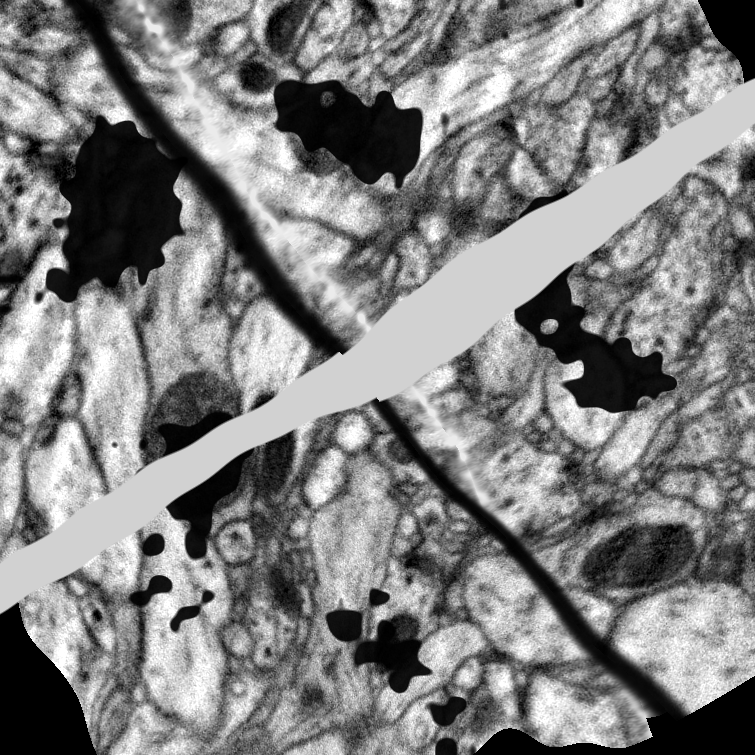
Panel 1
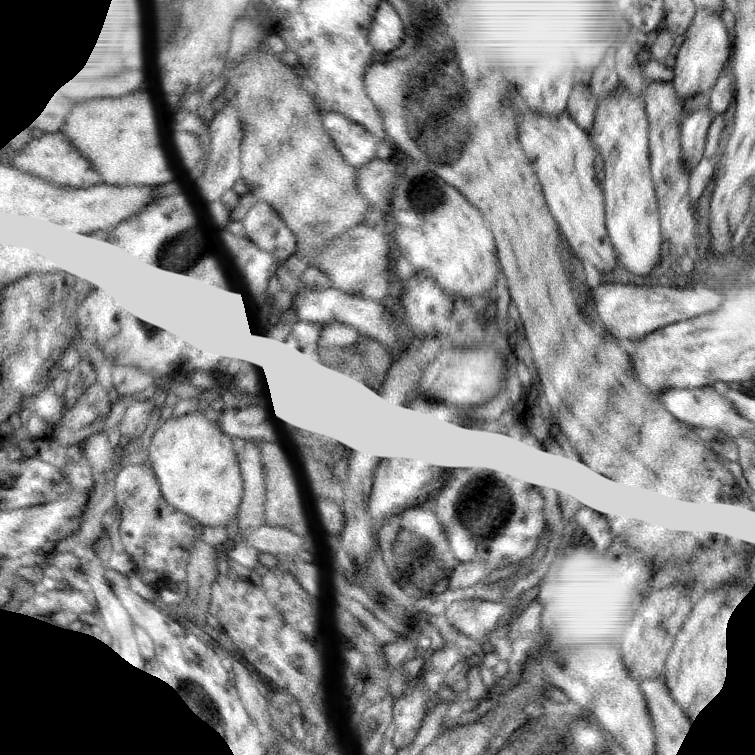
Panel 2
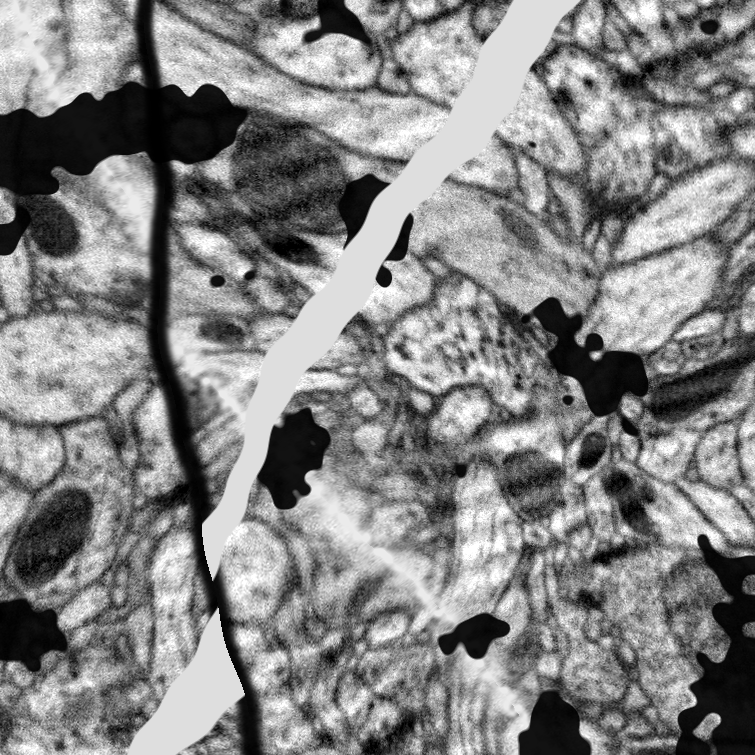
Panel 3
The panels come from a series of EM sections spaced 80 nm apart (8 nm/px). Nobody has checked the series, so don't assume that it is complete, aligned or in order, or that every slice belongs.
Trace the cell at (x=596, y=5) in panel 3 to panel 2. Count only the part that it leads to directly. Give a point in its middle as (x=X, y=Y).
(x=693, y=131)

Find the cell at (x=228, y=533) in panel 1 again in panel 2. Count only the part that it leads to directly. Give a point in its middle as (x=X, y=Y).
(x=390, y=32)

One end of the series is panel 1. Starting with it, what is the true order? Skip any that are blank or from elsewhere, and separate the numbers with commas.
1, 3, 2

